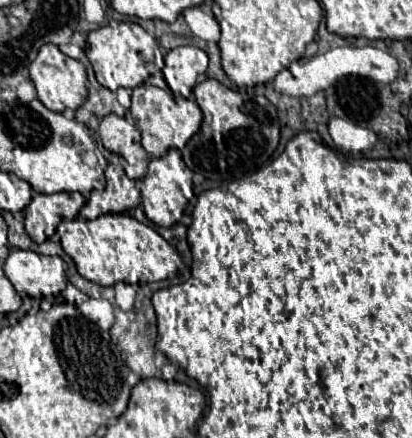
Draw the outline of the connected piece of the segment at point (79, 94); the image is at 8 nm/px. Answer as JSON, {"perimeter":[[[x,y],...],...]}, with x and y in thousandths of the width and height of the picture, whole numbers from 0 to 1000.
{"perimeter":[[[114,98],[95,112],[95,126],[85,130],[85,139],[70,153],[75,167],[75,185],[90,203],[90,226],[124,253],[158,253],[158,249],[192,249],[206,226],[211,226],[211,167],[206,167],[206,148],[187,135],[163,130],[158,121],[143,116],[138,103]]]}

